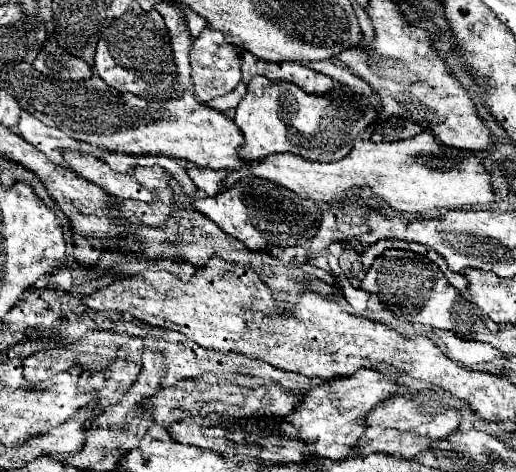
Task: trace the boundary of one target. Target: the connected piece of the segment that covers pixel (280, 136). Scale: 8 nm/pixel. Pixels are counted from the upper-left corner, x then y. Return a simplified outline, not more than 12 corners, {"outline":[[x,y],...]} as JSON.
{"outline":[[254,77],[236,107],[242,161],[340,161],[374,107]]}

